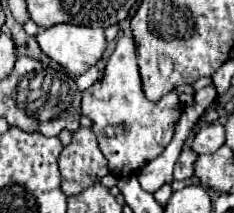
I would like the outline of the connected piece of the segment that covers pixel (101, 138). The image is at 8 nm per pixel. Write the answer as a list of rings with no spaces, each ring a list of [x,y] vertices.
[[[122,35],[116,39],[116,47],[108,57],[102,81],[82,93],[82,115],[94,121],[92,131],[98,137],[98,145],[108,161],[110,173],[116,177],[130,177],[136,175],[146,163],[156,159],[170,143],[174,125],[182,115],[182,105],[176,91],[170,91],[156,103],[144,97],[134,39]]]

